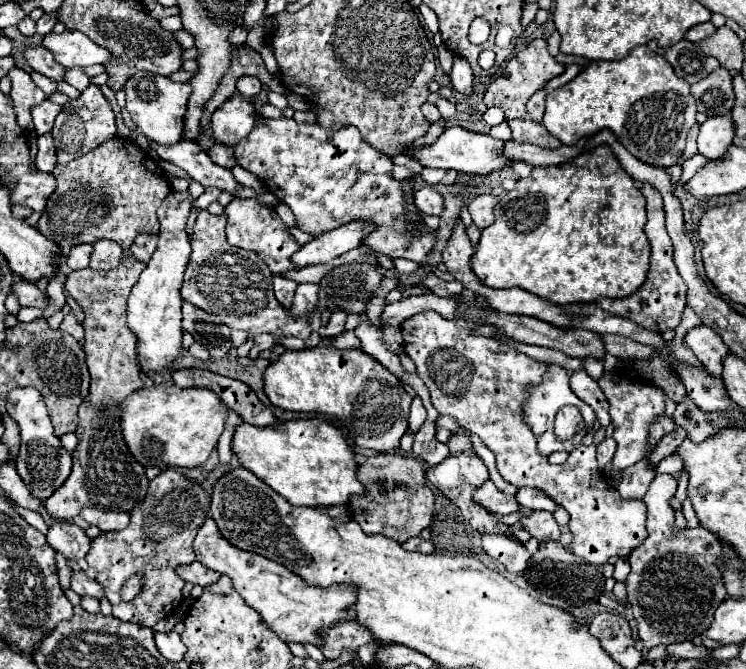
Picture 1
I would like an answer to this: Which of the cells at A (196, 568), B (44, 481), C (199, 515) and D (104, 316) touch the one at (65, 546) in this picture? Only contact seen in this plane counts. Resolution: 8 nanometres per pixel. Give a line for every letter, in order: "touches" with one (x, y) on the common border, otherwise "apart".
A: apart
B: apart
C: touches (88, 549)
D: touches (63, 520)

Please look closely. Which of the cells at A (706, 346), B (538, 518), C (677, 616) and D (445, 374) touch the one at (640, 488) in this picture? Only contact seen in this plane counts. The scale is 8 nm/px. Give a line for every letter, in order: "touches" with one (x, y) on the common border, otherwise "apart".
A: apart
B: apart
C: touches (649, 487)
D: touches (627, 499)

